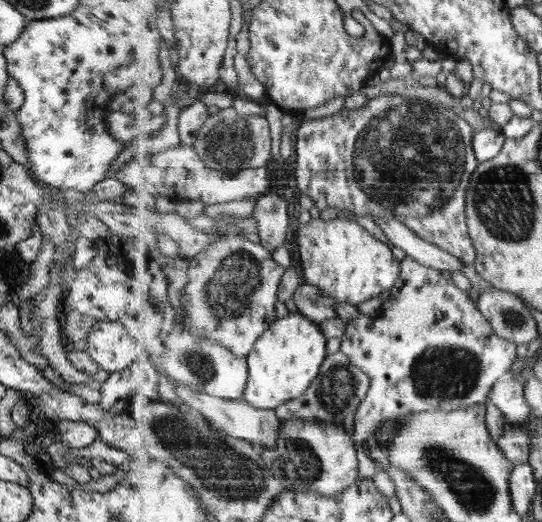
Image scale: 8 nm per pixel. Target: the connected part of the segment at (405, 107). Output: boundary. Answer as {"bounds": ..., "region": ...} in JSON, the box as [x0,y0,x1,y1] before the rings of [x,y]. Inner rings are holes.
{"bounds":[295,75,479,264],"region":[[[411,75],[403,79],[389,78],[385,82],[360,88],[367,102],[358,109],[340,109],[321,119],[304,122],[297,129],[295,142],[296,191],[310,196],[318,210],[346,209],[358,216],[377,216],[398,219],[414,232],[457,256],[466,264],[473,264],[479,254],[471,239],[468,226],[468,189],[472,175],[479,168],[473,149],[476,129],[452,107],[457,103],[453,94],[443,87],[426,87]]]}

